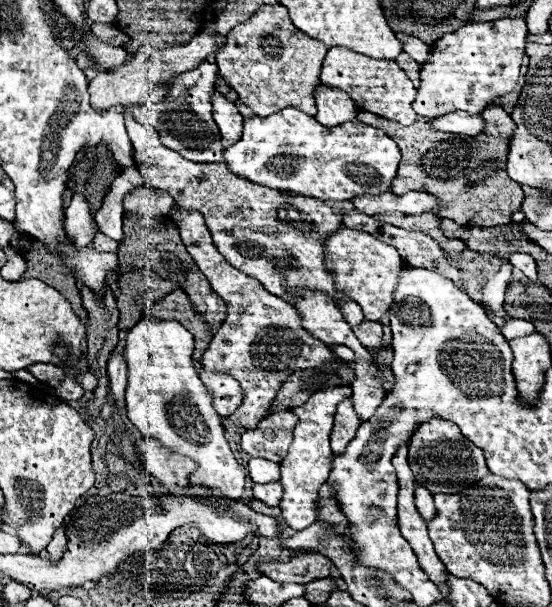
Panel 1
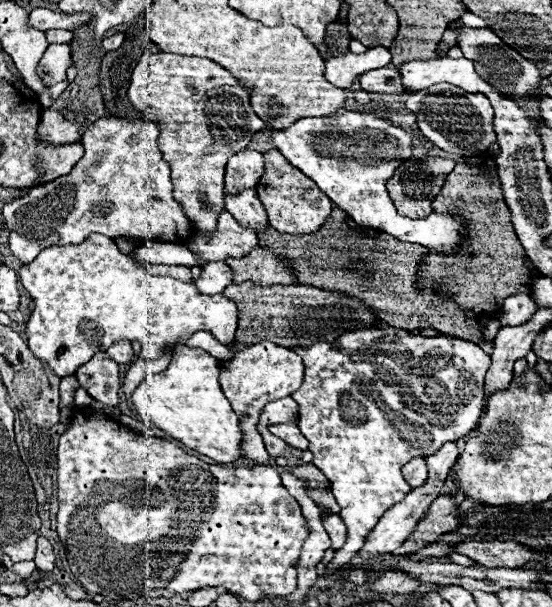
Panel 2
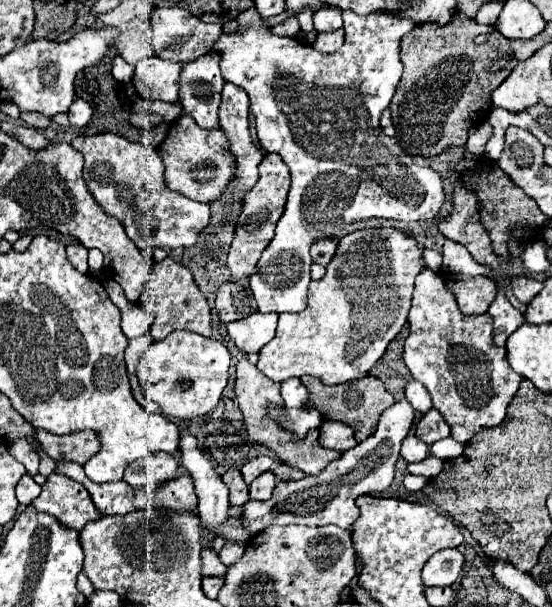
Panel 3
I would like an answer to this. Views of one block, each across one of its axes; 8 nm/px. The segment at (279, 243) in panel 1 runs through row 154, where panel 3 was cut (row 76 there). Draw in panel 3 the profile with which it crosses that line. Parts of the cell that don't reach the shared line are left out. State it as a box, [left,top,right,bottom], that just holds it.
[134,56,184,102]

